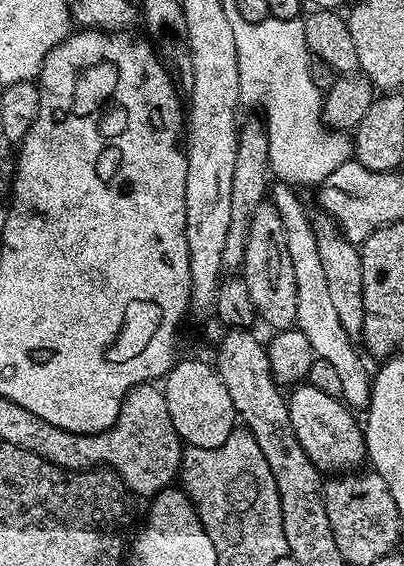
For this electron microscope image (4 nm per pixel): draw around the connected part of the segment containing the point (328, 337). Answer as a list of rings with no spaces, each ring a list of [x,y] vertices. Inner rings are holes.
[[[278,181],[273,184],[272,193],[273,189],[272,205],[282,219],[284,241],[288,241],[288,257],[292,257],[292,269],[296,273],[297,330],[302,331],[304,337],[308,337],[310,350],[317,358],[326,359],[336,368],[342,386],[342,399],[351,408],[369,408],[372,375],[371,372],[366,372],[366,367],[358,356],[359,348],[355,340],[344,329],[344,325],[340,325],[340,317],[332,306],[332,296],[328,294],[328,280],[324,278],[324,264],[320,261],[320,249],[311,216],[306,216],[306,207],[294,196],[296,191],[293,186]]]

